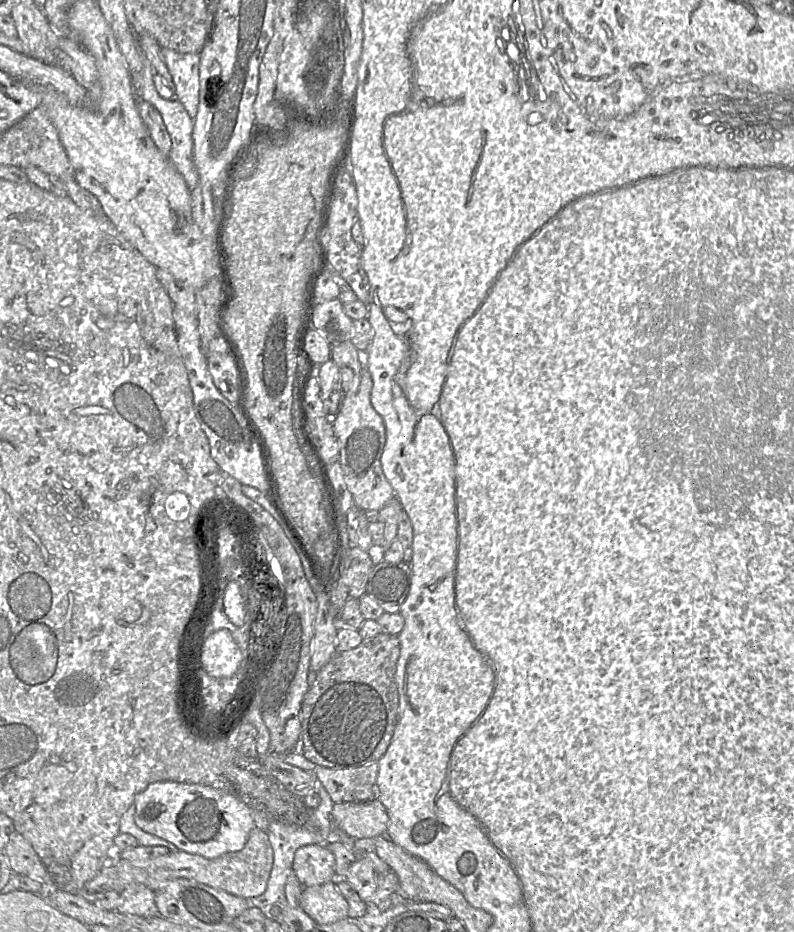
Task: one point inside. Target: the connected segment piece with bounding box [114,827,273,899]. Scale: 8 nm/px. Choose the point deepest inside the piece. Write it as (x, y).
(245, 873)

